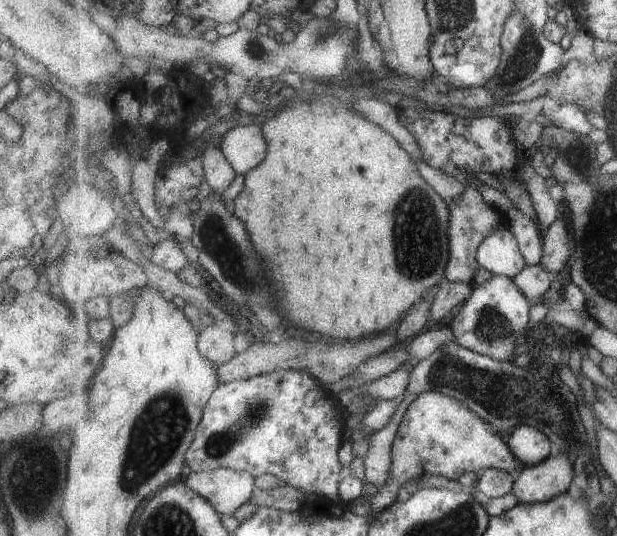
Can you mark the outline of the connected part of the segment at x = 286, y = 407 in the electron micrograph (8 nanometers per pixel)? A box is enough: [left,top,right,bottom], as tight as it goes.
[185,369,346,501]

